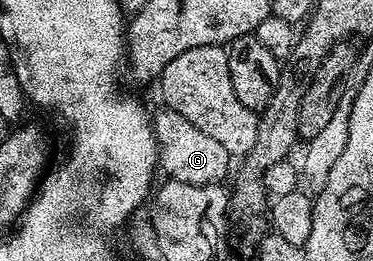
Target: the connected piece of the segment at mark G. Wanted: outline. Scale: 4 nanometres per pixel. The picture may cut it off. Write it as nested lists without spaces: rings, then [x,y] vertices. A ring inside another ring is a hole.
[[[160,107],[152,117],[152,130],[156,136],[159,168],[163,172],[165,169],[171,180],[191,185],[215,185],[225,180],[223,177],[227,175],[230,164],[226,147],[221,147],[215,139],[210,139],[206,131],[198,131],[198,127],[178,115],[178,111]]]

